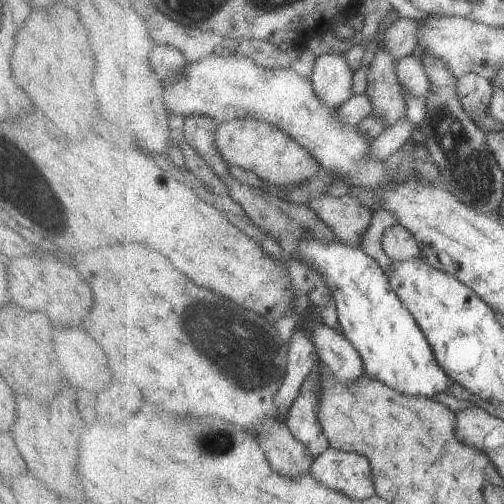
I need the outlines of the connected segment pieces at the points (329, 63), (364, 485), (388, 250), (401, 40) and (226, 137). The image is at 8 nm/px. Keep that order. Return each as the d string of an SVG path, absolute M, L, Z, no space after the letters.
M329 53L317 57L310 79L315 94L327 106L337 108L353 96L355 78L349 70L345 55Z
M329 447L315 458L310 474L327 488L343 492L355 500L369 500L376 495L371 462L359 453Z
M399 222L384 232L381 246L386 255L395 262L422 258L417 239Z
M396 18L387 31L383 32L377 40L378 48L389 50L395 62L411 56L419 44L417 32L421 28L421 22L413 18Z
M233 118L219 123L214 138L222 158L229 165L254 172L263 182L283 186L301 185L305 180L324 176L314 154L274 124L257 119Z

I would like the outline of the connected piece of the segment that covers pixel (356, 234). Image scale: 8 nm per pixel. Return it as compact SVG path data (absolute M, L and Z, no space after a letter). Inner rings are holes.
M347 193L340 199L322 197L315 214L331 227L335 238L341 239L343 244L350 244L351 248L361 248L361 236L373 218L373 212Z

